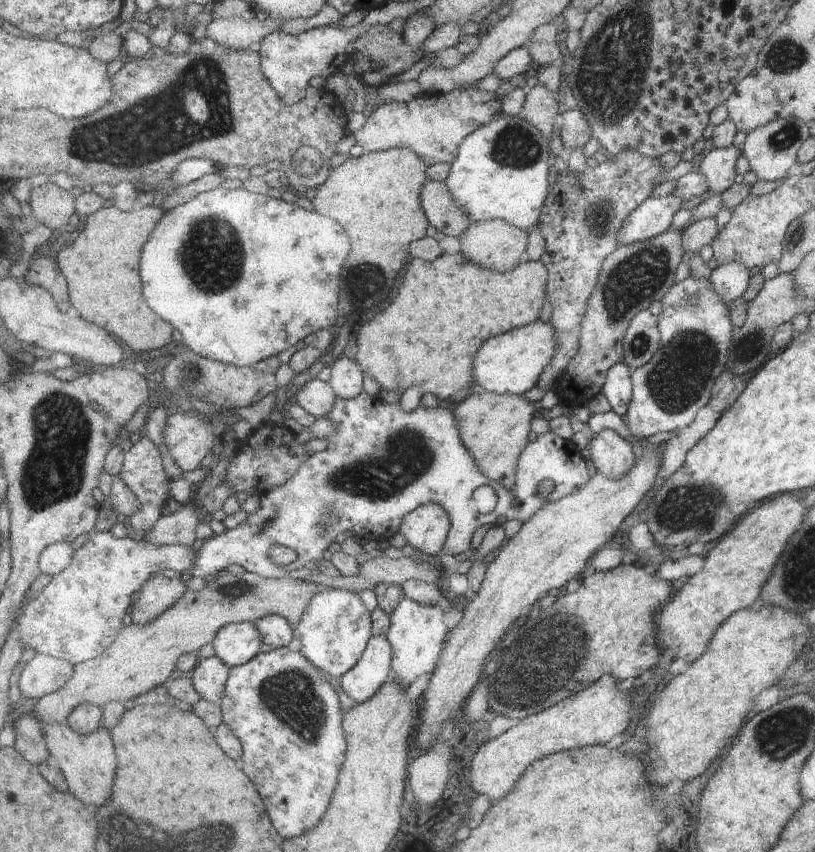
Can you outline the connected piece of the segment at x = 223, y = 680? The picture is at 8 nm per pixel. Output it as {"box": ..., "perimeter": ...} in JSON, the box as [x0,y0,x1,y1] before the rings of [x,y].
{"box":[190,656,230,707],"perimeter":[[[215,656],[201,658],[199,666],[192,670],[190,675],[202,698],[221,707],[225,686],[229,680],[230,666]]]}

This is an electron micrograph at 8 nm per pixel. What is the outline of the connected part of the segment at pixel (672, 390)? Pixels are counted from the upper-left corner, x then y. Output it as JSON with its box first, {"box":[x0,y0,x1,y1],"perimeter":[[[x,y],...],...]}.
{"box":[586,278,735,443],"perimeter":[[[683,278],[673,285],[669,294],[661,301],[662,307],[658,314],[661,344],[657,354],[641,368],[632,369],[634,395],[624,420],[611,412],[589,416],[586,423],[592,434],[596,435],[603,430],[615,430],[625,440],[637,439],[646,443],[649,436],[657,432],[679,432],[687,428],[696,419],[697,413],[708,404],[712,396],[712,387],[724,369],[728,356],[729,344],[732,342],[735,330],[729,320],[728,305],[716,292],[707,278]]]}

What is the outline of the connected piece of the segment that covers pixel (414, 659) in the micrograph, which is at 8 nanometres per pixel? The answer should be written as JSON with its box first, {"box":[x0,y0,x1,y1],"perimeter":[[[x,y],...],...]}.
{"box":[387,596,450,689],"perimeter":[[[405,596],[391,613],[391,626],[387,640],[392,646],[392,680],[406,689],[422,674],[432,673],[439,663],[445,640],[450,632],[447,614],[436,604],[419,604]]]}

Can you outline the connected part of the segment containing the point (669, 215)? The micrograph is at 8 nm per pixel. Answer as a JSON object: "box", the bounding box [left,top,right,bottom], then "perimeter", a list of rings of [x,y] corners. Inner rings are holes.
{"box":[619,194,685,246],"perimeter":[[[677,194],[647,199],[627,218],[619,234],[619,246],[651,240],[667,232],[675,220],[675,214],[681,210],[683,204],[685,200]]]}

